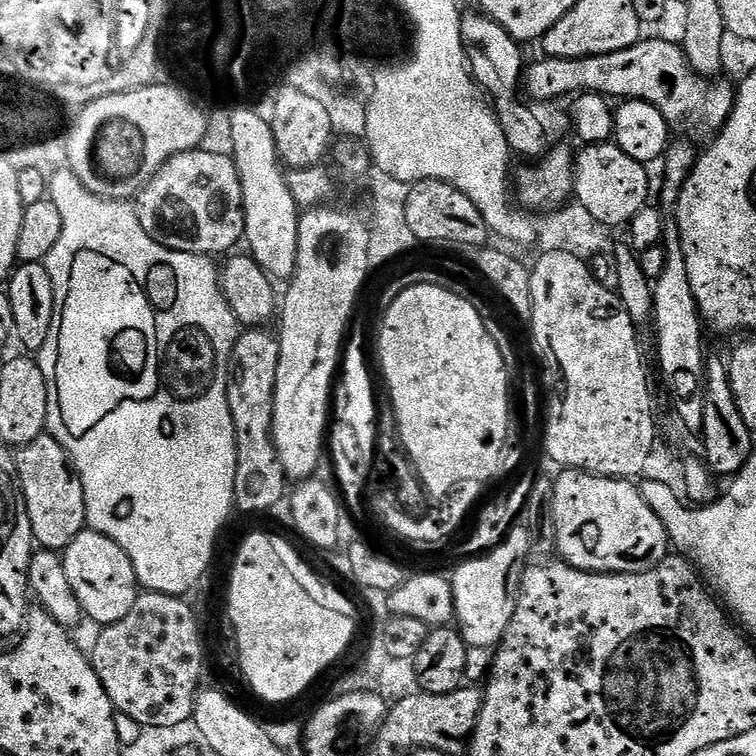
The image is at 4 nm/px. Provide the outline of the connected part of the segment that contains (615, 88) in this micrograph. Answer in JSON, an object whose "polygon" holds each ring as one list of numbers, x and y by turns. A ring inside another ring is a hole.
{"polygon":[[641,38,634,46,630,46,626,50,620,50,618,52,611,52,605,56,587,56,581,60,570,60,568,58,540,58,540,61,536,65,529,67,526,72,526,88,528,84,528,92,536,100,556,100,559,96,568,96,567,98,575,97,577,94,583,94,586,92,597,92,603,96,609,98,617,98,621,101,626,100,641,100,642,102,650,102,650,106,654,106,660,111,666,118,666,122,673,129,676,128,693,128,696,132,709,132,709,134,715,134,723,128,724,124,728,121,728,116,732,113,732,108,736,105,736,95,733,85,732,88,728,84,718,84,720,82,709,82,707,79,701,77,692,68,690,62,684,54,683,47,679,43,671,44,668,40,648,40,648,38]]}

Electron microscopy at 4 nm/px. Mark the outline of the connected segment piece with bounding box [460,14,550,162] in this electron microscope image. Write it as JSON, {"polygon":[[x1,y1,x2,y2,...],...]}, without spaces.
{"polygon":[[465,15,460,22,460,37,464,43,464,55,468,57,472,79,490,97,502,126,502,134,506,134,508,147,517,157,525,156,528,159,525,161,539,161,548,155,550,143,548,144,548,132,544,129,539,114,534,109,527,108,516,93,516,87,519,84,521,87,522,77,526,72,524,56,520,53,521,45,489,16,475,15]]}

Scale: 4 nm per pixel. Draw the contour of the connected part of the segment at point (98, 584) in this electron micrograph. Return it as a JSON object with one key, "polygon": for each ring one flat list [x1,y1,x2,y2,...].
{"polygon":[[85,530,70,542,63,553,64,565,66,566,66,578,70,578,70,586,74,586,74,594,78,594,78,602,82,606,85,617,99,626,116,624,126,614,132,612,132,607,138,595,138,585,134,566,118,546,106,534]]}

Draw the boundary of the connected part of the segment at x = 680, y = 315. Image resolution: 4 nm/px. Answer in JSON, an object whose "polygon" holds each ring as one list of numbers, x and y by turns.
{"polygon":[[674,222,664,228,662,247,667,254,666,266,655,279,653,326,658,338,658,358,663,374,668,377,672,404,681,424,692,434,703,433,705,424,705,382,707,357,704,356,704,322,690,286,684,251,681,248,680,228]]}

